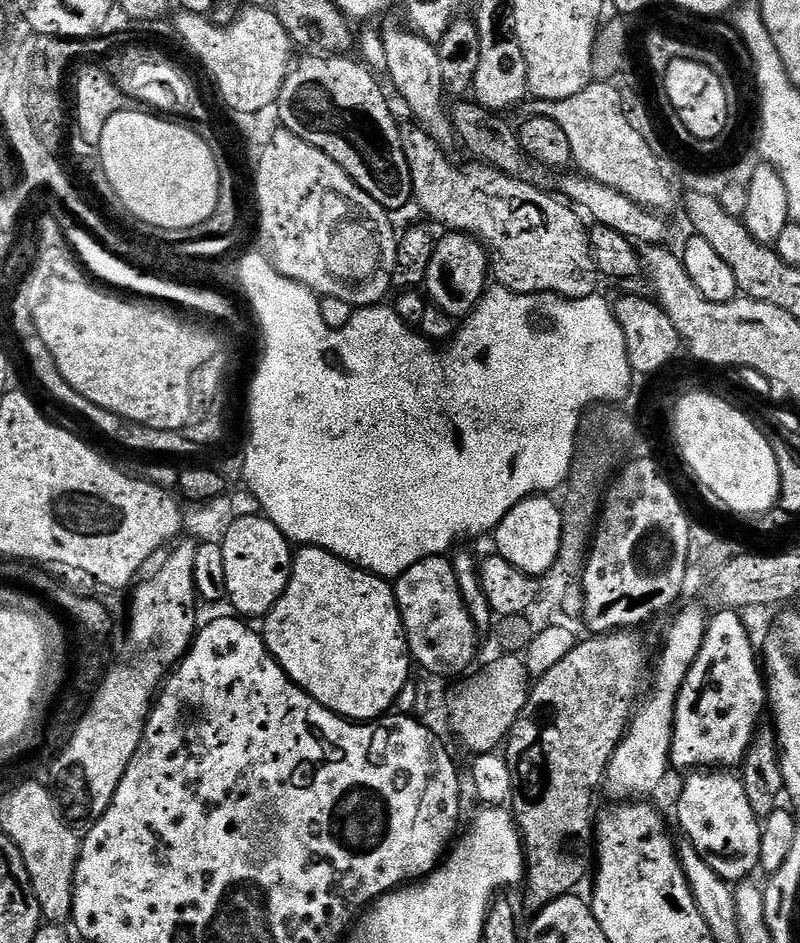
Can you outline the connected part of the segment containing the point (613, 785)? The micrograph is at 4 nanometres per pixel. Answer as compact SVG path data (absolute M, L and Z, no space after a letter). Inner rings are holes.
M692 604L684 608L676 616L676 621L668 628L664 636L664 649L660 652L660 661L656 664L656 681L652 684L652 693L644 705L639 705L633 715L627 732L620 739L614 750L612 760L608 763L606 788L621 801L628 802L633 798L648 798L651 792L660 788L660 783L670 773L672 758L672 723L676 709L676 695L686 682L686 674L690 674L690 666L698 658L702 650L704 635L708 629L709 613L704 613L698 605Z

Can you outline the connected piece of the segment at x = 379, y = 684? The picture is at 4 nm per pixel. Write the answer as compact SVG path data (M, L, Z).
M301 547L299 551L292 557L292 573L290 574L290 582L286 586L286 590L282 594L282 598L278 598L278 602L267 616L263 617L262 635L266 646L270 650L270 654L282 666L282 670L288 677L297 684L304 692L309 692L313 698L322 706L326 706L334 714L343 716L345 720L353 722L371 722L381 719L393 711L397 707L399 694L402 688L409 682L412 668L414 669L414 661L409 652L407 642L407 632L403 626L402 614L399 612L398 602L396 601L396 589L385 577L376 576L372 572L367 572L364 568L356 568L350 562L346 562L342 558L338 558L334 554L330 554L325 548Z

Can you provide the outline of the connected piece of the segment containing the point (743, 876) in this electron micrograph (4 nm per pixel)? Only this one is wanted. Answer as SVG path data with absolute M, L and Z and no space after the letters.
M696 770L689 776L692 777L685 782L684 789L676 800L676 820L684 831L683 839L692 844L694 850L702 854L702 858L706 858L710 870L714 870L718 878L727 880L733 886L747 881L751 877L748 875L752 871L755 873L760 866L762 820L754 814L754 809L750 806L750 798L746 798L746 786L743 779L732 770Z

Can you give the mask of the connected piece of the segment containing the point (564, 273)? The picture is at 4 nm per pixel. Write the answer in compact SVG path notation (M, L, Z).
M406 122L400 124L400 137L402 138L402 146L404 153L408 159L408 164L412 167L412 196L416 206L420 206L421 210L436 223L442 225L442 228L449 231L465 232L468 235L475 236L489 253L490 272L495 280L495 283L501 287L511 290L514 293L522 293L527 296L533 294L551 294L561 297L565 300L577 300L578 298L586 298L587 296L597 295L596 280L598 281L598 273L596 271L596 263L594 262L594 254L590 250L590 231L589 225L586 223L585 217L571 203L565 202L563 199L551 196L548 192L543 192L540 188L535 188L535 183L520 180L517 177L507 176L504 172L489 166L483 162L471 162L465 168L455 168L452 165L452 160L447 156L445 149L436 143L433 136L428 135L423 126L415 122Z

